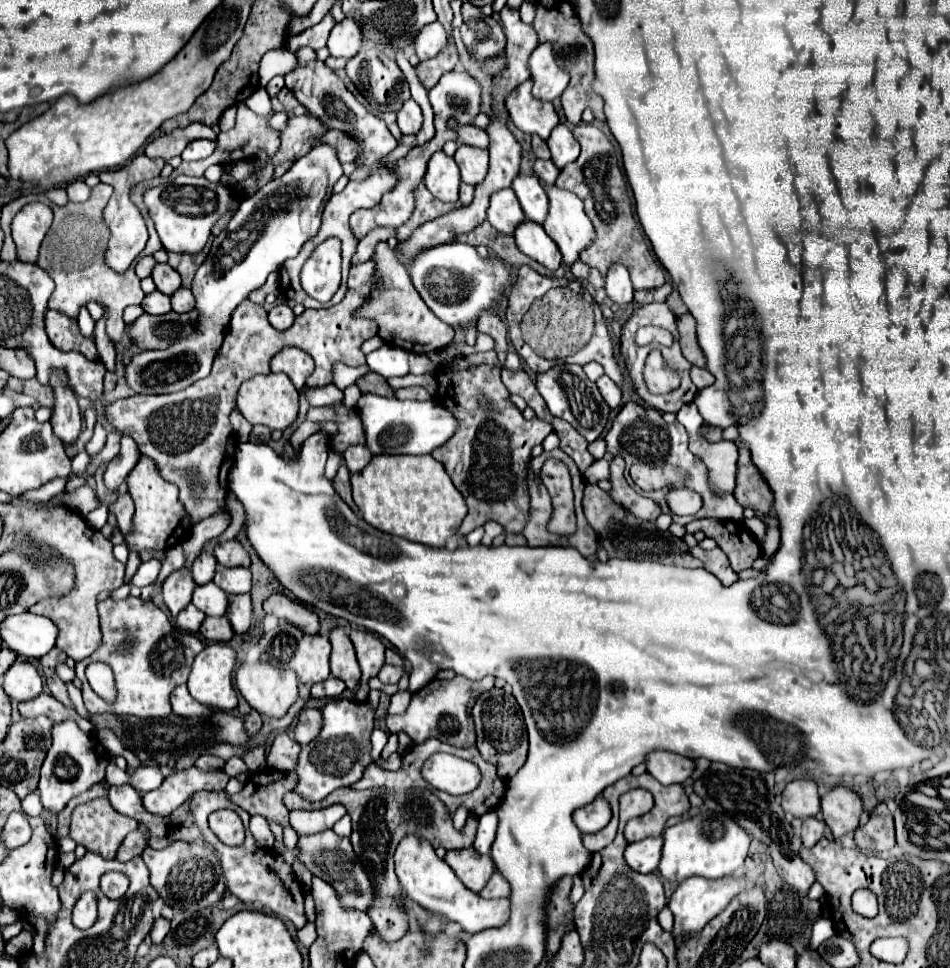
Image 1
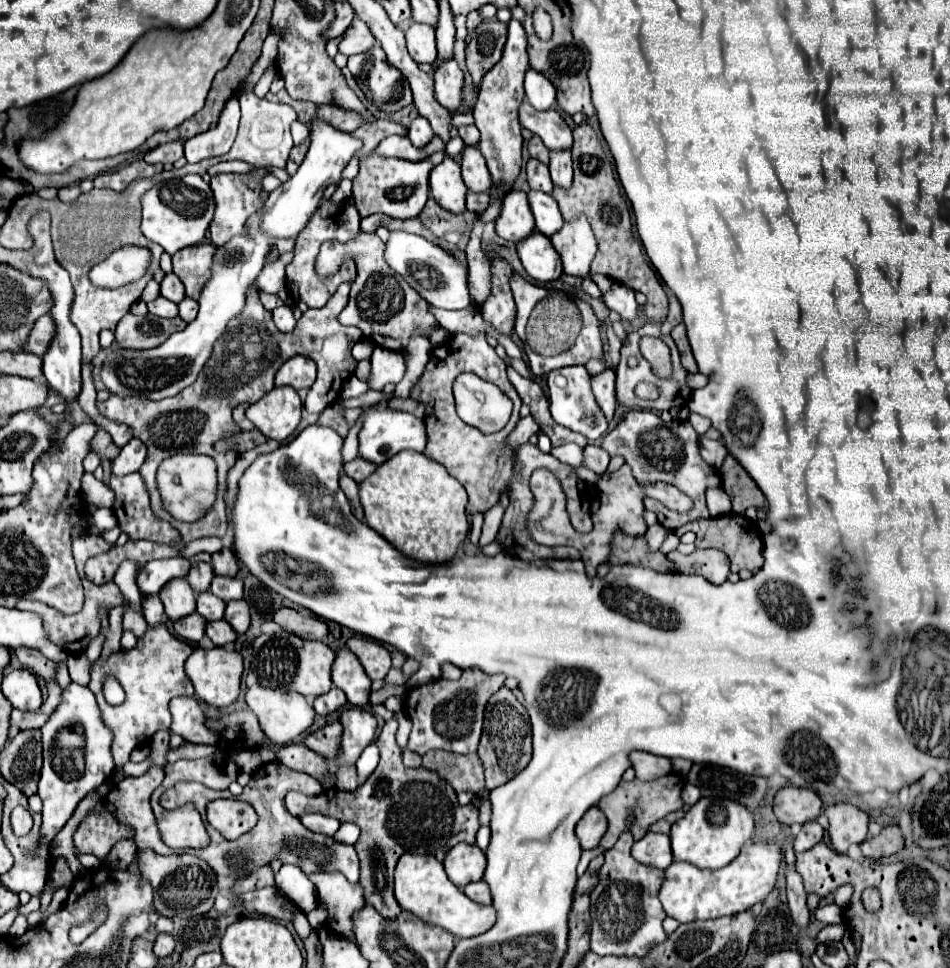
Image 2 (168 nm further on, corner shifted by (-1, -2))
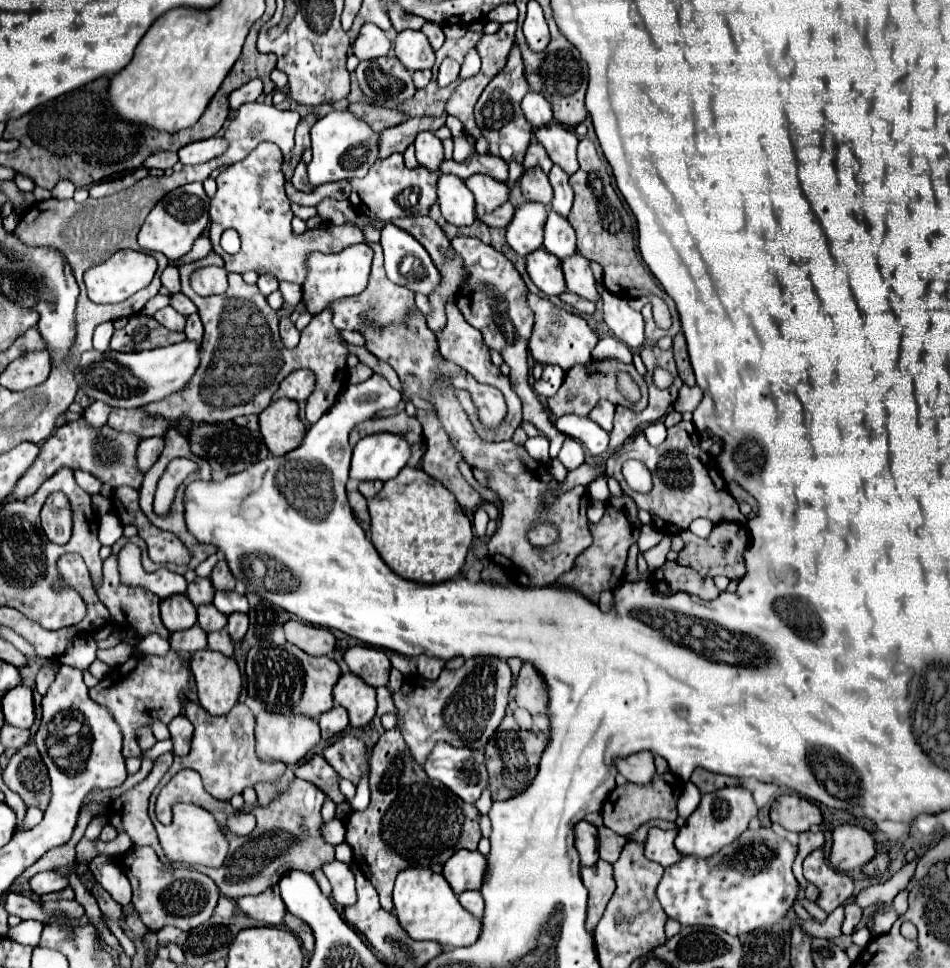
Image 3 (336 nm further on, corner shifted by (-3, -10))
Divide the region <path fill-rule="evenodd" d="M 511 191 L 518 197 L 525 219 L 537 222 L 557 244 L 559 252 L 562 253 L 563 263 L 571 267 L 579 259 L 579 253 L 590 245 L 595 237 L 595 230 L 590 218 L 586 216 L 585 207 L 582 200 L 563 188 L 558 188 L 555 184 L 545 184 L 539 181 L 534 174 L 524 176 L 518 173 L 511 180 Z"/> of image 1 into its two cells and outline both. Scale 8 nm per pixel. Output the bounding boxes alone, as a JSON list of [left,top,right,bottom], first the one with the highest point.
[[511,173,549,225],[541,182,595,267]]

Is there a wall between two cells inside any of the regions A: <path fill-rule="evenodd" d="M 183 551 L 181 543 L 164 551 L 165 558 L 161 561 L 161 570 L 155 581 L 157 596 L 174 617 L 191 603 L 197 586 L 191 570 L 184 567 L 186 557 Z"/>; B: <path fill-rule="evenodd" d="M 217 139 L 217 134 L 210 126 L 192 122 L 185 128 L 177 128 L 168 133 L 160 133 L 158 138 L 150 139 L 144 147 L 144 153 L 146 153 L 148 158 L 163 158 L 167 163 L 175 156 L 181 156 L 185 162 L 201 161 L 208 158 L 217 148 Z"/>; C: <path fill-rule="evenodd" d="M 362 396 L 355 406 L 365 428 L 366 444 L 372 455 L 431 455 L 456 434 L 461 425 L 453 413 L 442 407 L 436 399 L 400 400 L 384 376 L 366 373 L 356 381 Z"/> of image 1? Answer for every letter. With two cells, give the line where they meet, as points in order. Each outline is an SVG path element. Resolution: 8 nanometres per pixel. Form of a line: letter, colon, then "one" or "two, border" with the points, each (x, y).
A: two, border (183, 567), (175, 569), (162, 582), (160, 596)
B: two, border (216, 139), (194, 139), (181, 152), (181, 155)
C: two, border (362, 395), (374, 394), (394, 397)

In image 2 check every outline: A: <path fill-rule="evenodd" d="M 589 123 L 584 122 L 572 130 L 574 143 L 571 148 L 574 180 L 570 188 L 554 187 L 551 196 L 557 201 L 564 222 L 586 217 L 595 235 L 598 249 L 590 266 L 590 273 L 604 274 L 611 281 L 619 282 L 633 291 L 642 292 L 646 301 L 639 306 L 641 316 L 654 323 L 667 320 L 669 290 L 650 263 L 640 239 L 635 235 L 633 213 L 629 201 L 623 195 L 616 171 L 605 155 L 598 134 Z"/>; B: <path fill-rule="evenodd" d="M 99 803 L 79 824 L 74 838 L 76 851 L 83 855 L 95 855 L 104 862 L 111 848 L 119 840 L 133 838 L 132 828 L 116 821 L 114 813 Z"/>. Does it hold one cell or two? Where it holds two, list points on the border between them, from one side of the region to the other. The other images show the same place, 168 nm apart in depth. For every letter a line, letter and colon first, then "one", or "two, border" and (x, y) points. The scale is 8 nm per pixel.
A: one
B: one

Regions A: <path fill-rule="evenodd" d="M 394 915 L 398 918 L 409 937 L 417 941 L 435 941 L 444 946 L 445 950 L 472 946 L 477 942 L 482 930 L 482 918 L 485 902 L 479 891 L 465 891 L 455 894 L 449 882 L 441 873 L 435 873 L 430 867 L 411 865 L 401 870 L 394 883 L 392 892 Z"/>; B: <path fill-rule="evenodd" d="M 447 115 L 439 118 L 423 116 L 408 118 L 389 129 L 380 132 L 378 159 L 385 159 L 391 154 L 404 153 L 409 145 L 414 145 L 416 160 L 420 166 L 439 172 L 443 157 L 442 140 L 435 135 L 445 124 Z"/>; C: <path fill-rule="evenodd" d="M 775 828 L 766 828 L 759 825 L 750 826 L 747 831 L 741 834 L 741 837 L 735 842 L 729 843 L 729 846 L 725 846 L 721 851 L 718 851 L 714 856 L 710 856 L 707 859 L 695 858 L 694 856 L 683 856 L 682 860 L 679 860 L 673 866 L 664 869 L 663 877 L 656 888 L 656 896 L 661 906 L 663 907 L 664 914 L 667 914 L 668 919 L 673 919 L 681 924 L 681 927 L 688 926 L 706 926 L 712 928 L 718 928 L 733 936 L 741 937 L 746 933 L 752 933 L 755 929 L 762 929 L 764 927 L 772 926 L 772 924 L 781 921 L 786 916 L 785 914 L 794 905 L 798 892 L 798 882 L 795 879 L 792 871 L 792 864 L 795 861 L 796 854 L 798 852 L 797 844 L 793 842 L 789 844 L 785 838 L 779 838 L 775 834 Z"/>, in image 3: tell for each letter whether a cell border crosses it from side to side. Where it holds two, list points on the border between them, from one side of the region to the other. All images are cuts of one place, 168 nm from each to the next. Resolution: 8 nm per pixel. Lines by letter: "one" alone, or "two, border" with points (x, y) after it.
A: two, border (458, 894), (458, 901), (474, 916), (481, 919)
B: two, border (434, 133), (428, 130), (421, 131), (412, 141), (413, 144)
C: one

